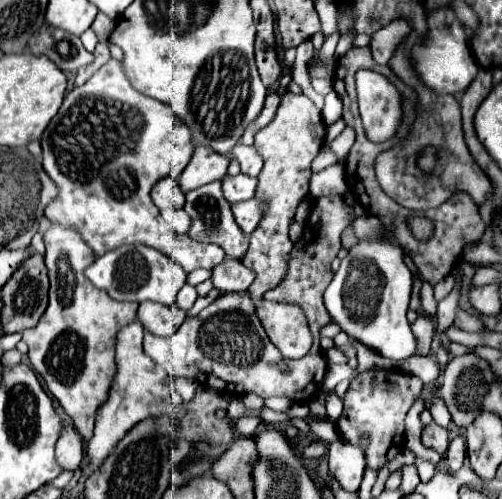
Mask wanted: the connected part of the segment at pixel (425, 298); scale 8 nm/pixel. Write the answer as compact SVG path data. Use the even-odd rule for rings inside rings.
M422 281L422 289L420 289L420 303L422 303L422 311L426 315L436 315L436 299L432 295L432 285L428 285L428 281Z

